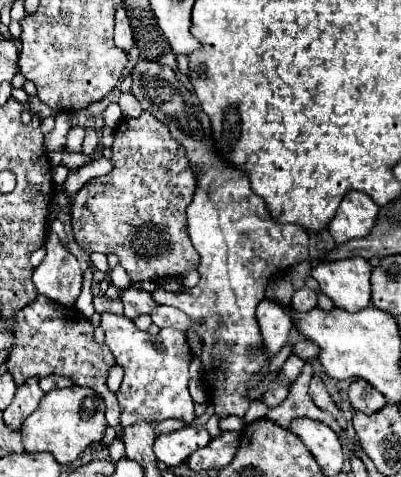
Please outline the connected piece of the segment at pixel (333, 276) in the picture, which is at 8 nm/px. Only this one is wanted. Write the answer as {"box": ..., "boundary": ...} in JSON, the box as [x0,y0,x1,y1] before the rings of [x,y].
{"box":[311,258,371,312],"boundary":[[[347,258],[337,262],[317,264],[311,276],[319,282],[323,294],[327,294],[333,304],[347,312],[359,312],[371,302],[369,284],[371,266],[363,258]]]}

